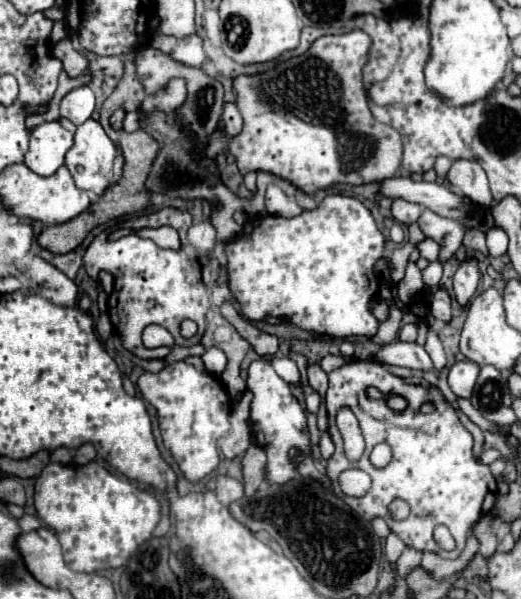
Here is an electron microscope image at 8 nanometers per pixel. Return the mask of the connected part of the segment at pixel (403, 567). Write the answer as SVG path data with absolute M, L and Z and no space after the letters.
M405 548L401 558L397 560L397 572L401 578L407 578L409 572L413 572L421 564L421 552L415 548Z

